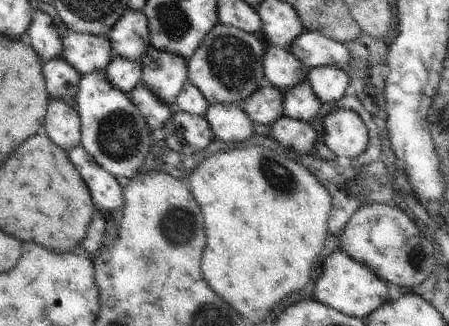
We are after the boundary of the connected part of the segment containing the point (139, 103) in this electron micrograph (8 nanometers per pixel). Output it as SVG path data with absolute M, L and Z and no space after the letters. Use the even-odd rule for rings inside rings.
M138 84L131 90L130 94L132 103L146 118L148 128L152 131L156 128L162 130L166 126L166 122L177 112L172 108L172 105L164 104L154 92L150 92L150 88L146 88L146 84Z

